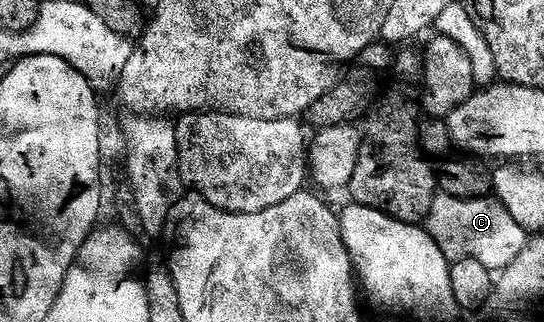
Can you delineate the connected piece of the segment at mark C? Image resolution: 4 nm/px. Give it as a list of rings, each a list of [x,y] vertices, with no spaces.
[[[436,193],[434,200],[431,202],[430,221],[435,221],[435,226],[447,238],[459,242],[460,251],[466,252],[470,257],[481,260],[493,272],[502,271],[507,265],[515,259],[523,243],[527,241],[528,231],[522,230],[521,227],[505,212],[505,208],[500,204],[498,198],[494,196],[484,196],[482,198],[458,198],[452,194]]]

